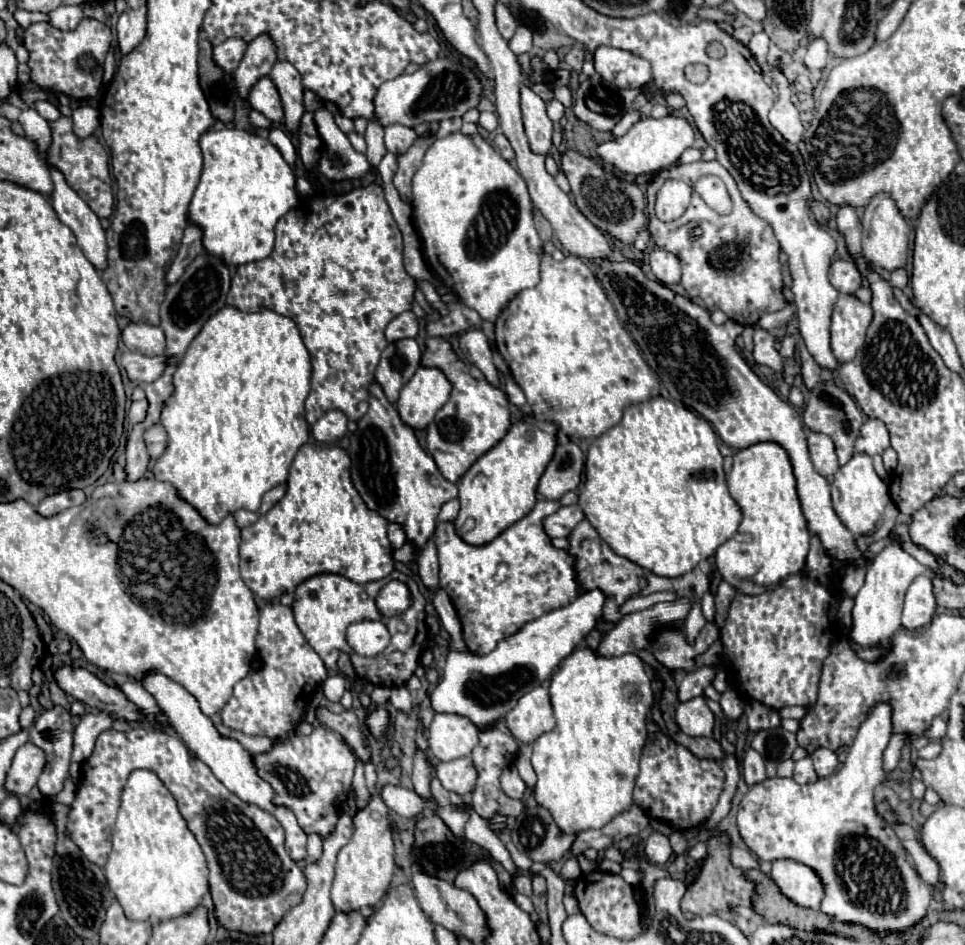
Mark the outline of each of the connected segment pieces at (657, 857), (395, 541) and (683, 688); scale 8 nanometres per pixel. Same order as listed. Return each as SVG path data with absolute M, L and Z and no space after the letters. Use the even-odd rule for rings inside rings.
M653 831L647 841L645 841L645 855L651 863L655 865L665 865L671 861L673 857L673 849L669 845L669 837L663 835L663 833L657 833Z
M389 523L389 541L393 549L399 549L405 543L405 529L401 523Z
M701 667L687 673L679 685L679 695L677 695L679 703L689 701L693 697L701 697L703 689L713 681L713 677L715 677L715 667Z

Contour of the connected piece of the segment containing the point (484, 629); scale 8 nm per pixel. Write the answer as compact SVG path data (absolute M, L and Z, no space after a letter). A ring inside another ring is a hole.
M539 497L529 515L479 547L465 543L453 523L437 523L433 541L439 555L439 587L449 593L461 625L465 621L463 635L471 653L491 653L499 639L515 635L525 623L577 597L579 579L575 557L569 551L555 549L543 529L543 519L553 515L559 507L559 501Z

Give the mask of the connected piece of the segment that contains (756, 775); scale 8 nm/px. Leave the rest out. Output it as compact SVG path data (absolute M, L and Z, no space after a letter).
M753 747L747 749L747 753L745 753L745 759L743 759L743 777L745 777L747 785L755 785L755 783L761 783L761 781L767 779L763 757Z

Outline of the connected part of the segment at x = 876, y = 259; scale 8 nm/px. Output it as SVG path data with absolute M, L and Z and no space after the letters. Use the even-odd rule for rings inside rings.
M879 193L867 203L861 223L863 223L863 255L871 263L875 263L875 265L879 265L879 267L883 267L887 271L905 267L911 227L909 227L907 219L899 213L897 203L891 199L889 193Z

